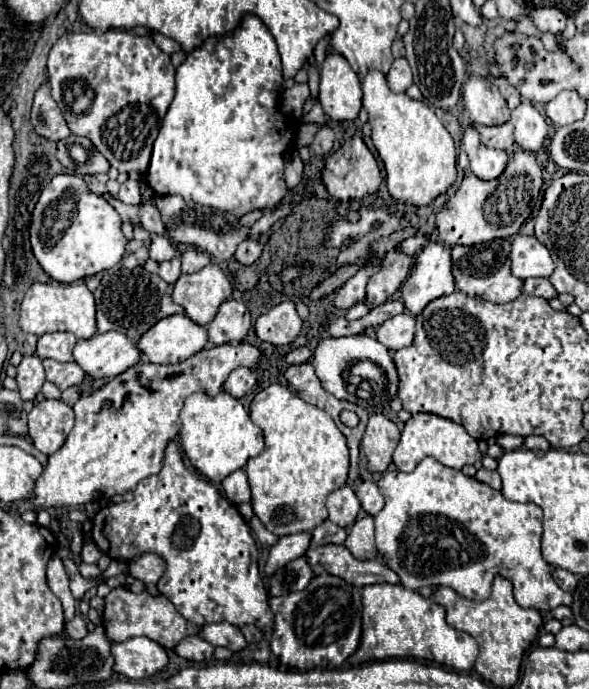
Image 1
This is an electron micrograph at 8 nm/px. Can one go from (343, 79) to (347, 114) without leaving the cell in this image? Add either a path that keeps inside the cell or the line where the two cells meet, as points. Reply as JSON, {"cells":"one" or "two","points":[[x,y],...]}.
{"cells":"one","points":[[340,108]]}

